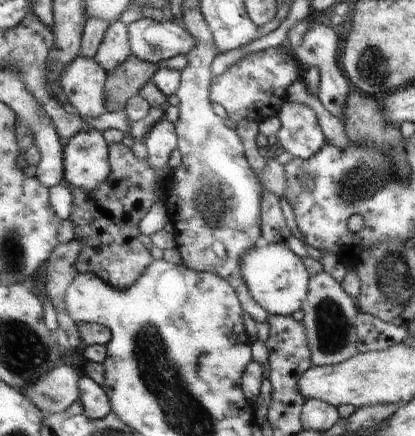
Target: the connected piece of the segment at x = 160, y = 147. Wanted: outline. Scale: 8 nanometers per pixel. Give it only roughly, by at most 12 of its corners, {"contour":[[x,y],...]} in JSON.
{"contour":[[163,116],[144,141],[153,167],[179,148],[177,126]]}

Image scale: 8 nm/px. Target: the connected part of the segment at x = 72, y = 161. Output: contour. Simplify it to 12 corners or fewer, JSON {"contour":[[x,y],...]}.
{"contour":[[81,130],[65,147],[68,184],[95,191],[112,174],[111,144]]}

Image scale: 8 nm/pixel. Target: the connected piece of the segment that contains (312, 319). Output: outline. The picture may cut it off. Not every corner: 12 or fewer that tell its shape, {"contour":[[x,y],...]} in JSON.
{"contour":[[328,273],[300,311],[312,367],[359,353],[360,310]]}

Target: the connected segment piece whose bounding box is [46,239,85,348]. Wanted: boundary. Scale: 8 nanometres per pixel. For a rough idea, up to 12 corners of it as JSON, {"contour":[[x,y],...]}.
{"contour":[[60,243],[47,265],[47,293],[72,348],[83,340],[67,309],[85,243]]}

